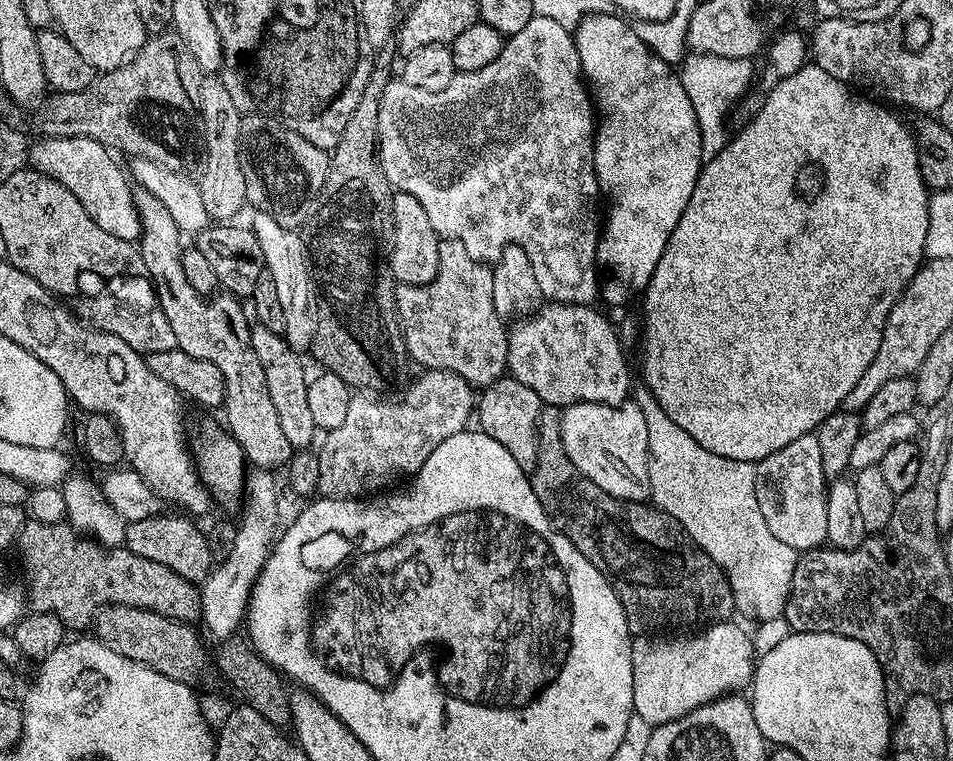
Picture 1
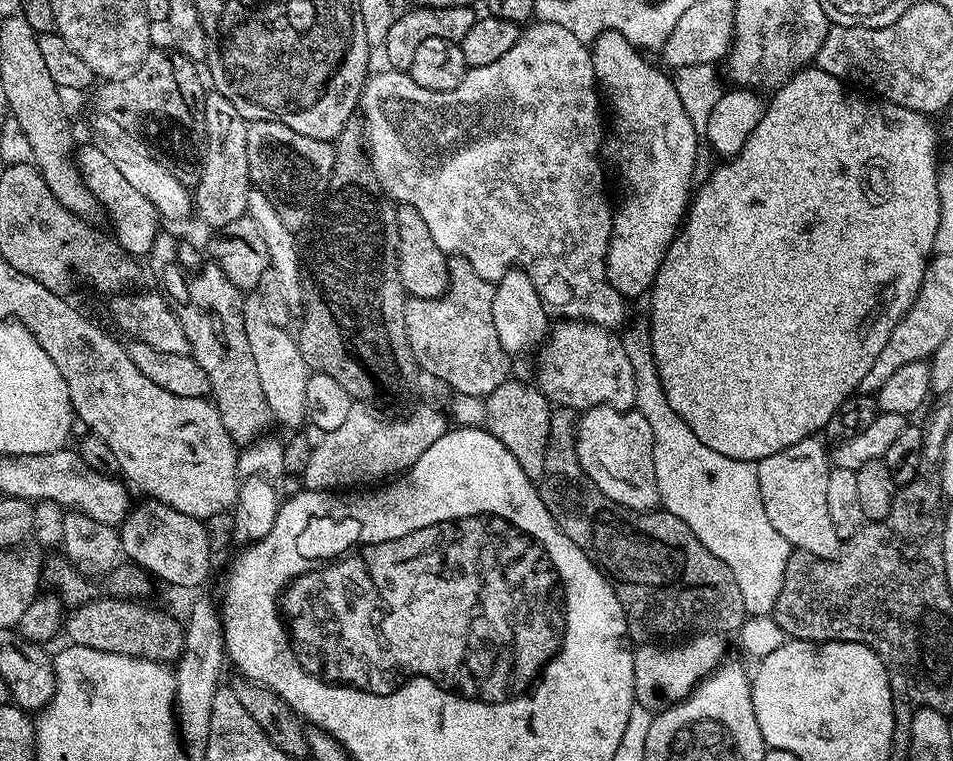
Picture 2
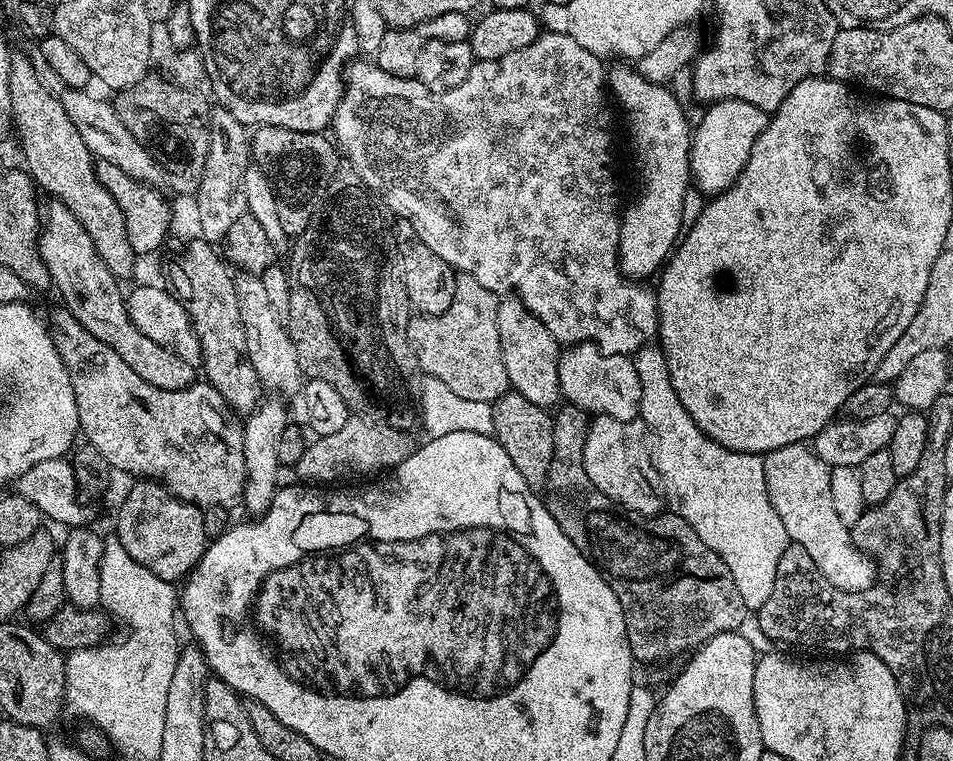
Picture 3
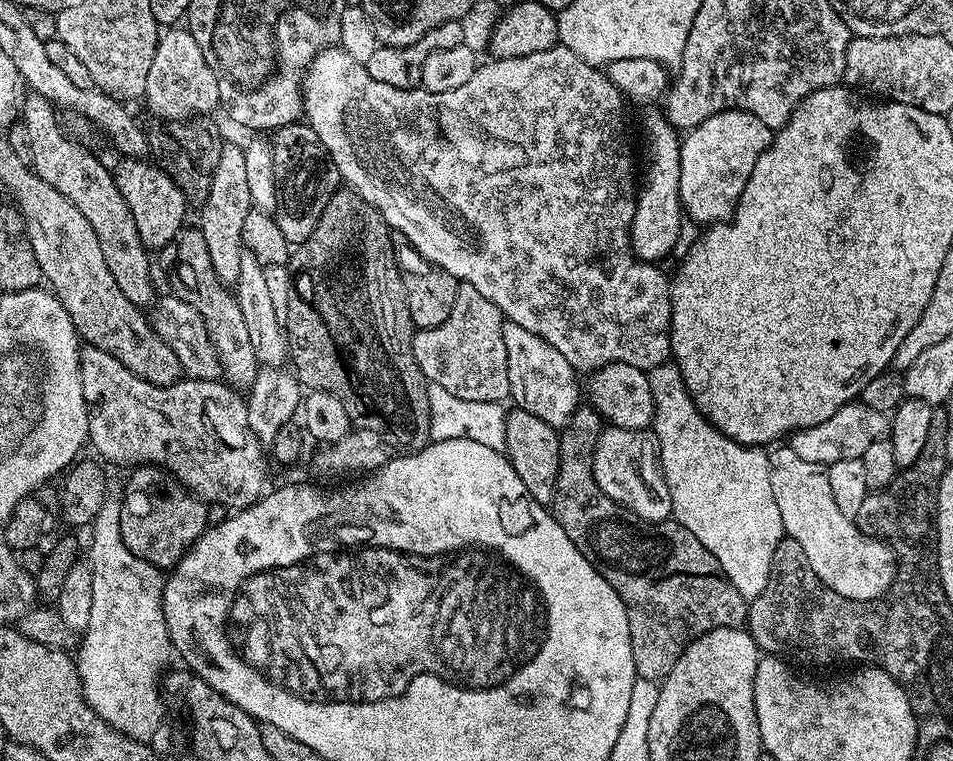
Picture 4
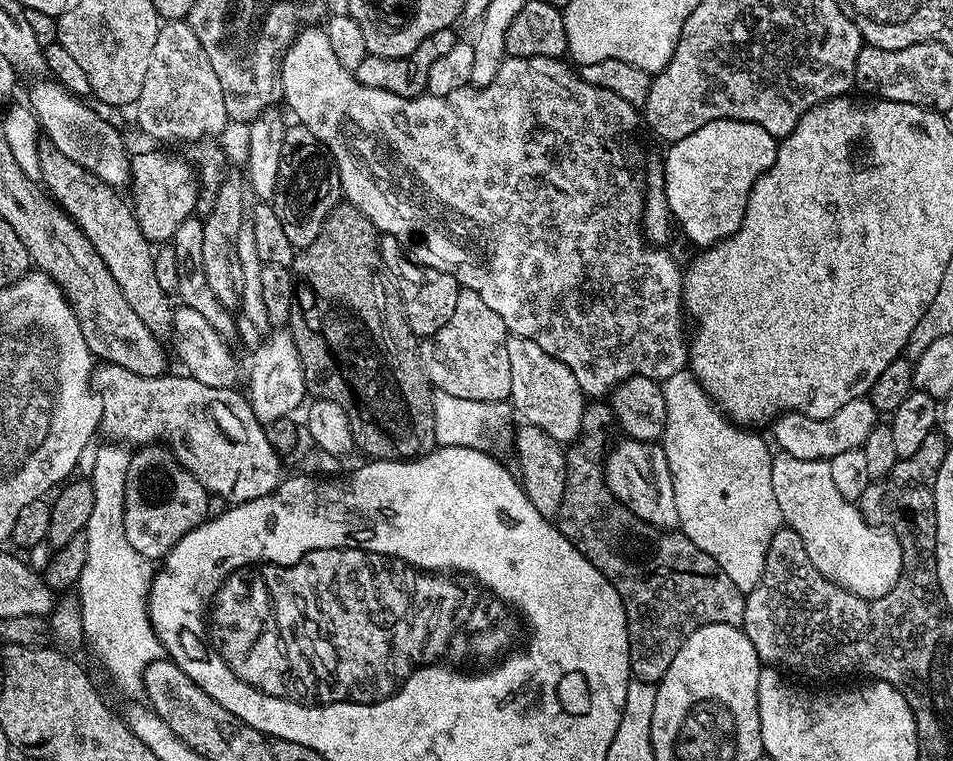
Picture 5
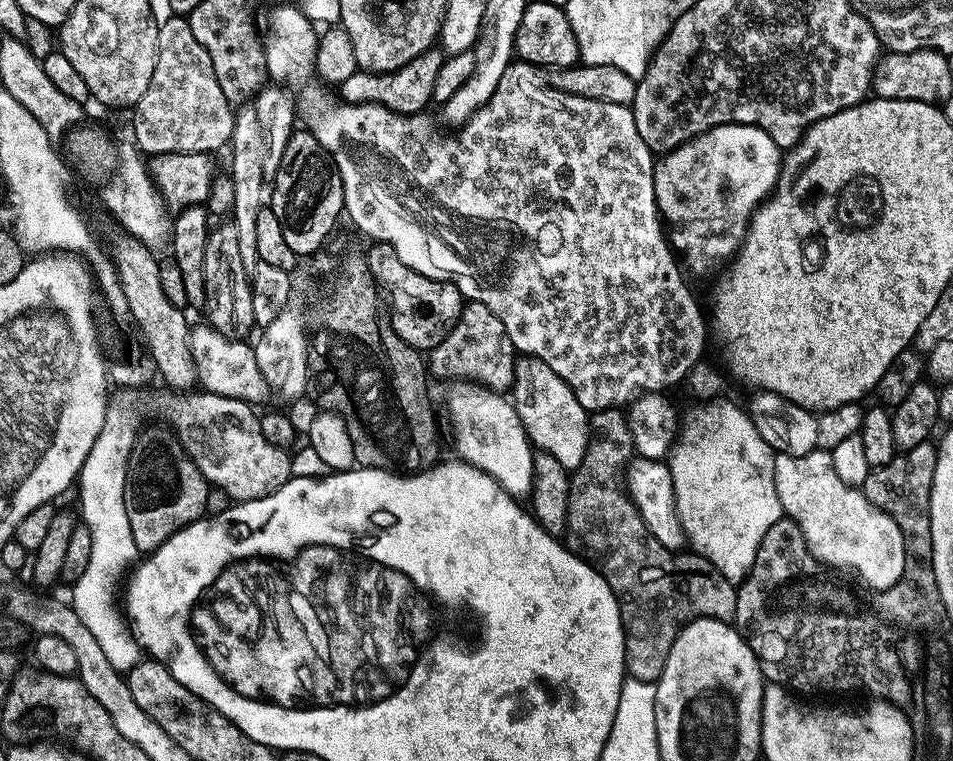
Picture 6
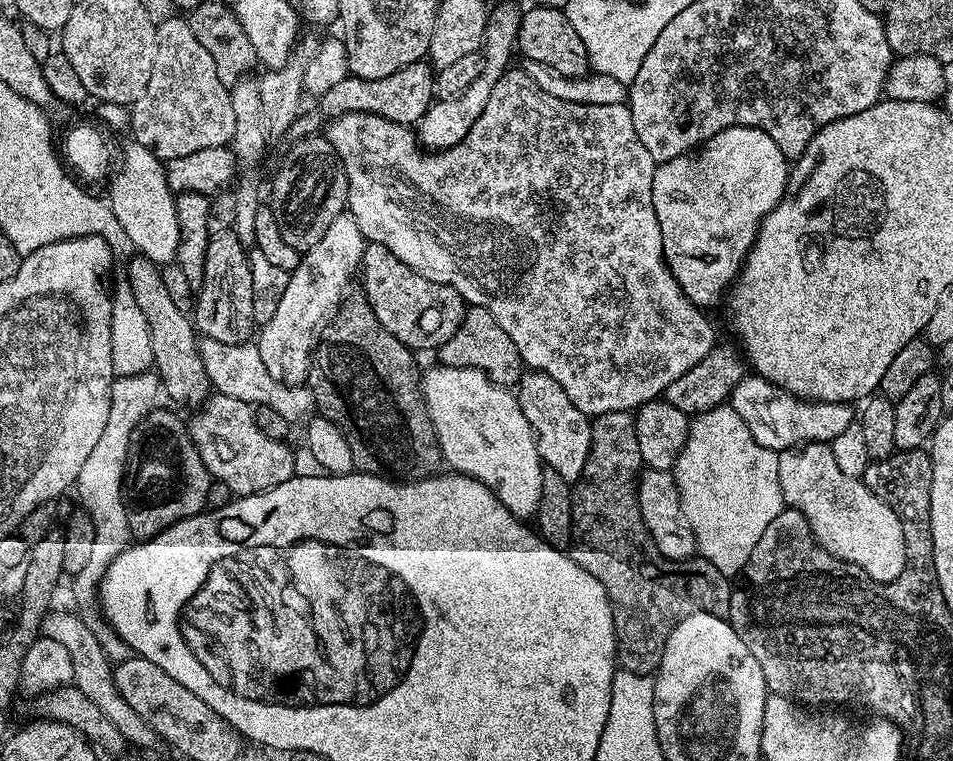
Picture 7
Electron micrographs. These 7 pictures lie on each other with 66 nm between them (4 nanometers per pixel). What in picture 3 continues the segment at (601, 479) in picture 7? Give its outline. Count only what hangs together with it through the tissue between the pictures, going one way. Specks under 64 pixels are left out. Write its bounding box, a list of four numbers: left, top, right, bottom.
[542,402,750,664]

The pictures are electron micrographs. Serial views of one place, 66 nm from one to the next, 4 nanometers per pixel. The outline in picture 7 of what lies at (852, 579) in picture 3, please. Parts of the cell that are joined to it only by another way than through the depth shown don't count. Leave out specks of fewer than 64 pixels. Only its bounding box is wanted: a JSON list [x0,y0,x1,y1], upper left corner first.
[778,444,906,585]

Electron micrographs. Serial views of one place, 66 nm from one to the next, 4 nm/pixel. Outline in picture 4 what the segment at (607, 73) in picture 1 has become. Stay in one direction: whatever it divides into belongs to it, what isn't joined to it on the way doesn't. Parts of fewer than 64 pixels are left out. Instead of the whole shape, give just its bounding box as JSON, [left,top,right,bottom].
[630,111,682,262]

